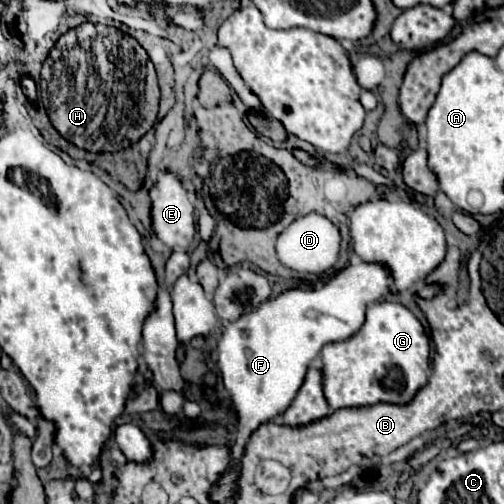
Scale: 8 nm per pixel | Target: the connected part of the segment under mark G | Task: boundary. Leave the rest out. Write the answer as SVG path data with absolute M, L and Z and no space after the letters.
M399 302L367 306L363 326L345 340L323 346L323 392L333 410L377 402L407 404L427 384L431 342L417 316Z

